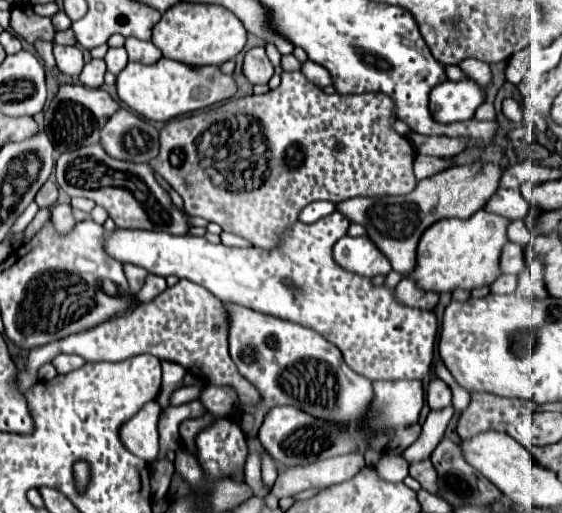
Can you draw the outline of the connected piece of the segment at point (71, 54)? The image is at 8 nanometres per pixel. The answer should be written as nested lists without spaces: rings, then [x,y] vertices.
[[[54,46],[54,58],[56,58],[56,66],[62,74],[76,78],[82,72],[84,60],[82,60],[80,48],[76,48],[76,46]]]

